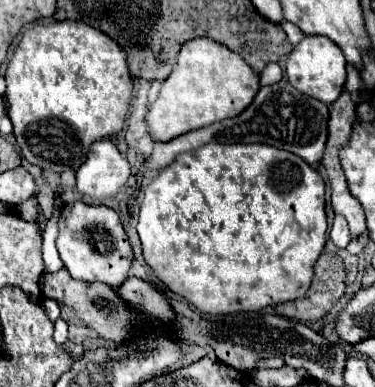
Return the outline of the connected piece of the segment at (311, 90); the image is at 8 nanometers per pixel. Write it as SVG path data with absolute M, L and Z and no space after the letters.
M306 35L288 55L286 61L286 75L292 87L298 91L304 91L306 95L312 95L314 99L330 105L342 91L346 81L346 59L336 43L332 43L328 37L320 35Z

